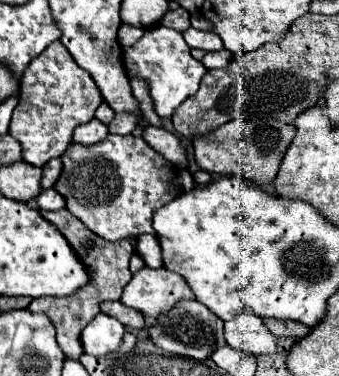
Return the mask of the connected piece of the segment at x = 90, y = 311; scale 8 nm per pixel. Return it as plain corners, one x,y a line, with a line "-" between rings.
67,208
57,210
57,212
39,210
39,214
65,236
69,246
73,246
73,252
77,254
77,258
81,258
81,262
85,262
85,268
89,270
89,282
85,286
81,286
81,290
77,290
77,294
73,294
69,298
33,298
29,304
29,310
47,314
57,330
57,344
61,346
65,356
79,358
83,354
83,346
79,342
81,330
101,312
99,304
103,300
119,300
123,286
131,280
129,258
133,254
133,244
129,240
107,242
107,240
99,238
97,234
87,230
83,226
83,222
79,218
75,218

